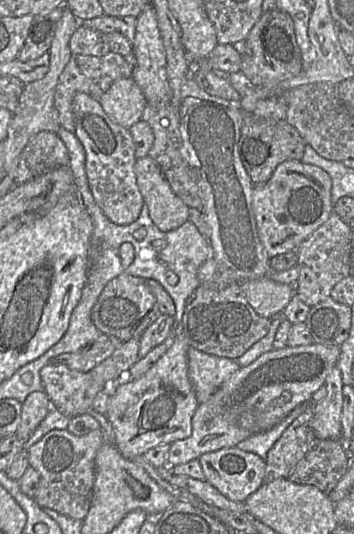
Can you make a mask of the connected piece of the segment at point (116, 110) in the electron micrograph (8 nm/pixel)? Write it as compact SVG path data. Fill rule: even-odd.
M132 78L116 80L99 103L112 120L127 128L141 120L147 106L141 89Z

